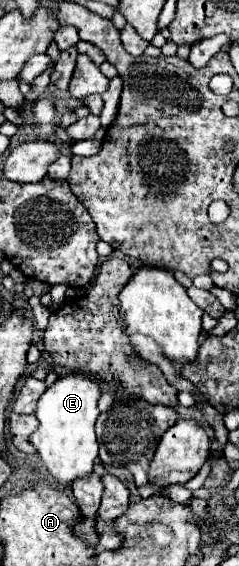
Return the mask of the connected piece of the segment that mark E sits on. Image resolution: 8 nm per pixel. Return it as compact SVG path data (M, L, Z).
M72 373L72 375L60 377L38 399L34 415L40 421L40 425L30 435L30 443L36 447L36 453L44 463L46 471L60 485L70 485L78 477L92 475L92 467L98 457L98 441L94 433L94 423L100 415L96 407L98 397L100 397L100 387L96 381L92 381L86 375Z

